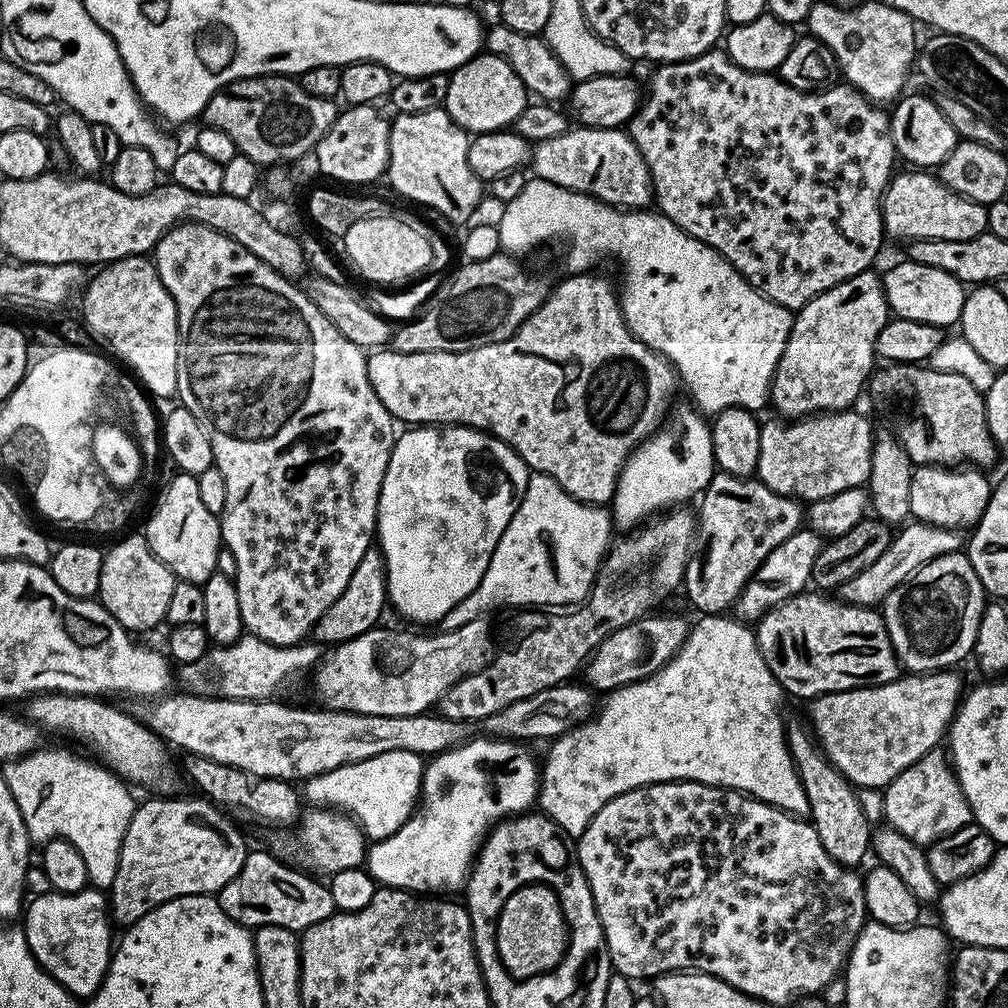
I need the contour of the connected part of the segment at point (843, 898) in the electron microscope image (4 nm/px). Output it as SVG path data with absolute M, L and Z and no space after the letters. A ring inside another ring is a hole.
M673 780L671 784L647 784L645 788L635 788L606 802L606 806L594 814L575 845L576 859L588 880L596 913L604 928L604 941L608 943L612 967L619 975L633 982L644 980L647 976L663 976L666 972L705 972L754 998L766 1001L769 1006L791 1005L801 996L823 993L824 987L841 975L856 945L858 934L866 923L861 873L832 860L830 854L826 854L826 846L822 846L822 838L818 838L815 824L772 804L756 800L753 796L735 792L732 788L715 788L693 780Z

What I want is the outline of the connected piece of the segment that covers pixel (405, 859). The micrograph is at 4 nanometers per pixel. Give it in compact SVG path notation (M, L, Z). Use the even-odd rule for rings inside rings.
M480 734L475 738L469 738L462 744L457 744L455 748L449 748L447 752L438 752L431 757L423 765L424 774L421 782L419 803L416 805L412 816L396 833L390 834L384 839L377 839L366 852L366 867L372 879L377 885L385 888L401 888L407 892L417 894L440 894L443 888L457 888L457 890L465 887L468 879L468 873L472 866L472 861L476 858L476 853L480 851L481 844L484 843L484 837L488 835L490 829L499 824L501 820L509 816L518 816L527 813L529 809L537 803L538 785L540 782L540 772L538 771L538 760L532 757L532 752L527 743L518 740L505 740L503 738L493 738L487 734Z

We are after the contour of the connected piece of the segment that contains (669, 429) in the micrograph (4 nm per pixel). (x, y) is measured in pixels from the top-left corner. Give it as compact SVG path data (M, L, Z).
M673 407L664 423L628 455L610 501L612 523L617 529L631 529L669 506L688 502L684 500L691 496L699 497L711 484L714 475L712 429L695 407L687 407Z

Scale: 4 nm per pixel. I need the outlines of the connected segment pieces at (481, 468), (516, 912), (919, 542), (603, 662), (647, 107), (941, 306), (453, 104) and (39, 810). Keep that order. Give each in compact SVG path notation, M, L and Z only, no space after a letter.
M412 426L407 430L401 431L396 438L396 444L392 447L390 454L390 462L386 466L386 474L382 478L382 490L378 498L378 514L376 515L376 534L375 539L378 541L378 547L384 556L385 562L385 578L387 580L387 603L393 608L396 607L402 615L408 620L413 620L416 624L432 624L443 621L446 614L450 614L450 610L454 610L454 606L458 606L458 602L462 602L462 598L466 598L466 594L470 594L474 590L474 586L478 586L478 582L482 582L482 574L486 574L486 566L490 566L490 558L494 554L494 550L498 546L498 542L502 538L502 534L506 530L506 526L510 526L510 518L514 518L514 510L518 510L520 499L524 496L524 491L528 485L530 469L509 444L503 444L501 440L497 440L495 436L489 436L487 432L479 432L477 428L462 428L459 426Z
M528 888L518 892L504 908L502 920L500 920L500 950L506 960L504 966L510 966L514 976L508 978L552 978L560 968L566 968L564 962L560 962L564 950L562 950L562 918L560 918L560 906L556 902L558 896L552 896L544 888Z
M908 522L899 529L900 532L889 539L886 550L877 560L872 560L862 574L854 574L850 582L841 584L838 589L839 599L845 604L858 604L861 606L880 606L884 599L908 577L913 576L923 564L936 560L951 552L959 552L965 547L966 540L957 529L943 528L933 524L922 524L919 522Z
M660 614L643 616L641 620L622 626L622 630L614 630L614 634L607 636L592 651L588 663L582 669L582 676L585 676L583 679L597 693L600 691L600 694L607 694L616 688L644 680L655 672L659 672L662 666L669 664L676 656L676 651L684 645L688 637L689 621L684 621L680 616L656 615Z
M724 50L703 52L682 62L661 64L655 71L648 84L646 80L646 95L640 111L628 121L626 131L632 137L634 146L638 146L648 172L652 175L655 207L666 218L673 220L686 234L713 248L719 256L726 258L726 262L730 262L730 266L734 266L734 270L738 270L738 274L742 274L742 278L746 278L746 282L750 282L750 286L754 286L766 298L778 302L778 306L783 308L802 309L806 302L810 302L818 294L873 267L872 263L875 262L884 240L886 241L882 201L888 182L894 175L892 163L897 163L898 160L892 137L892 121L881 105L844 82L837 82L830 88L815 92L803 92L781 80L779 75L751 72L738 66Z
M901 259L901 264L896 264L888 273L883 273L884 293L888 299L888 306L893 317L901 320L913 320L914 322L926 322L927 324L939 324L941 326L955 325L962 314L962 306L966 295L965 285L955 280L946 270L934 270L934 266L922 266L915 264L913 260Z
M487 50L455 68L448 81L450 90L446 90L443 109L459 128L469 134L511 129L518 114L522 114L522 110L530 102L530 93L522 78L518 78L518 74L510 70L510 62Z
M44 746L21 760L11 761L2 774L8 779L14 802L18 802L29 841L37 840L37 845L43 846L50 840L69 840L86 858L91 887L108 890L118 874L122 842L138 800L132 797L133 789L121 777L96 764L72 752Z

